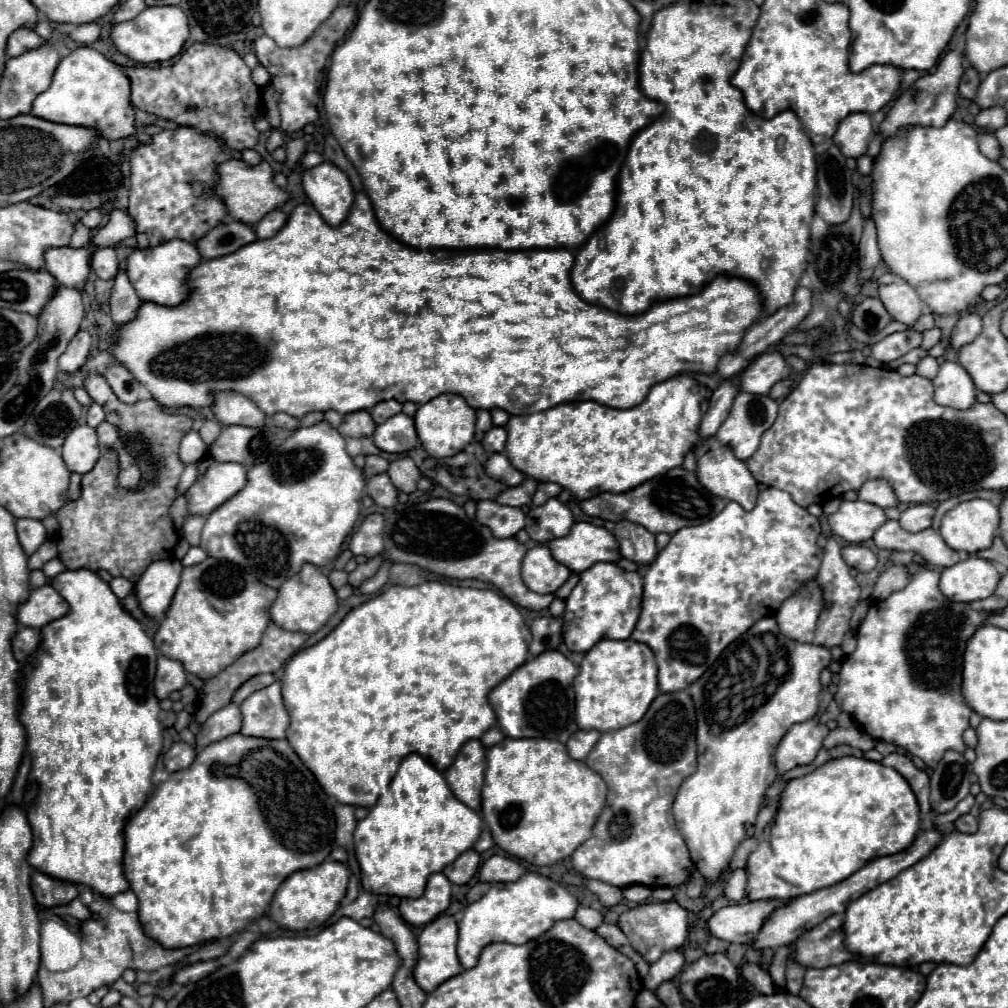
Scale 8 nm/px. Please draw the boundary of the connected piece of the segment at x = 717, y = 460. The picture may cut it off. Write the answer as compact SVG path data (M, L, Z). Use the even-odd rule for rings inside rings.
M728 447L708 451L698 459L698 481L716 497L736 501L752 511L758 497L758 483L744 461L736 459Z

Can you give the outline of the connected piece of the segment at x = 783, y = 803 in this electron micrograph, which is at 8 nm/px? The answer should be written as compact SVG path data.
M864 757L832 759L822 767L814 769L810 775L788 781L780 797L778 813L764 829L762 837L758 839L758 847L750 853L746 861L747 897L750 901L770 897L788 899L814 893L822 887L830 887L834 883L844 881L854 871L862 869L866 863L878 857L904 851L916 839L918 829L920 829L918 801L908 781L904 781L904 777L896 773L896 769L888 769L886 765L868 761Z

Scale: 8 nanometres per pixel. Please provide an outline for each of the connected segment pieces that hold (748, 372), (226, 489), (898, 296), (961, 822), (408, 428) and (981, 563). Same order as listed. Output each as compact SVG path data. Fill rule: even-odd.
M768 351L756 357L742 373L738 389L756 395L768 395L772 385L788 375L786 359L778 351Z
M212 457L202 459L198 465L204 465L200 469L202 475L198 475L196 483L186 491L186 501L188 501L188 515L202 515L208 517L208 513L212 513L212 509L218 509L224 501L228 501L228 497L234 497L246 481L246 467L244 465L236 465L236 463L218 463Z
M906 281L880 285L878 297L880 297L882 305L888 309L888 313L892 313L892 319L900 321L908 327L912 327L916 323L916 319L924 313L924 305L922 305L918 293Z
M962 815L960 819L954 821L954 827L960 831L960 833L976 833L978 829L978 819L974 815Z
M398 413L396 417L390 417L388 421L384 421L376 427L372 441L380 451L406 453L406 451L418 447L414 421L408 415Z
M970 557L942 571L940 591L950 601L970 603L990 597L998 585L998 579L1000 573L990 561Z

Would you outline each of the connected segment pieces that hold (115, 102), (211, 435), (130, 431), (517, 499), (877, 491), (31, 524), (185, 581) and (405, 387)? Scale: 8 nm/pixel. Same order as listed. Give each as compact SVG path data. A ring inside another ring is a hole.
M78 47L64 57L54 73L52 85L32 105L32 115L46 121L96 129L108 141L134 135L134 107L126 73L92 47Z
M204 421L202 429L200 429L200 437L206 445L212 445L212 441L216 441L216 437L220 435L220 423L218 421Z
M98 373L86 375L84 389L94 403L104 407L106 421L116 425L120 435L136 435L130 451L138 457L144 477L150 477L150 481L144 481L138 491L124 493L116 481L116 463L98 461L92 471L82 475L80 499L66 503L56 513L60 523L58 559L66 569L104 569L114 577L128 577L136 583L152 561L168 559L178 543L178 533L172 531L174 525L170 523L168 509L176 499L176 483L184 471L184 463L178 459L178 445L192 429L192 419L186 415L164 413L154 399L126 405L112 393L108 381Z
M526 479L526 483L520 483L516 487L508 487L504 493L498 495L498 503L502 505L512 505L512 507L524 507L532 505L532 493L536 493L536 481Z
M884 479L866 481L858 491L858 499L880 505L880 507L896 507L898 505L892 485L888 485L888 481L884 481Z
M18 519L16 531L18 531L18 539L26 555L32 555L46 541L46 529L36 519Z
M206 557L198 565L184 567L176 595L174 595L174 599L172 599L172 603L170 603L170 607L160 623L158 633L154 635L154 643L162 655L180 661L188 673L192 673L200 679L214 677L222 669L232 665L232 661L236 661L242 653L260 645L262 633L270 623L268 609L270 609L274 599L276 599L276 589L264 585L254 575L242 571L240 567L232 565L230 561ZM220 569L226 569L226 579L220 579L216 575L216 571L220 571Z
M360 191L354 199L348 219L338 227L328 225L312 205L298 205L290 213L286 225L274 237L264 241L258 239L252 245L244 245L244 249L230 253L228 257L200 261L200 265L196 265L196 269L192 269L192 273L188 275L188 297L180 305L166 307L152 301L144 301L132 321L116 327L114 337L110 337L112 355L152 393L152 397L162 407L168 409L212 407L212 393L218 391L236 391L256 401L256 405L260 405L260 409L268 417L272 417L274 413L288 413L296 419L302 419L306 413L312 411L330 409L346 415L360 409L372 409L372 405L386 399L396 399L400 403L412 401L420 405L442 393L462 395L474 409L490 411L498 407L508 411L510 415L538 413L550 409L552 405L562 405L564 401L600 401L600 405L608 405L614 409L630 409L632 405L640 405L640 401L644 401L652 385L666 381L668 377L676 377L680 373L714 373L718 359L726 351L736 351L744 331L762 317L762 301L756 287L750 281L738 277L716 277L698 295L656 303L642 315L618 315L600 305L590 305L576 295L570 283L572 265L574 253L570 253L568 249L412 249L396 241L380 227L376 215L372 213L372 203L368 201L368 195Z

